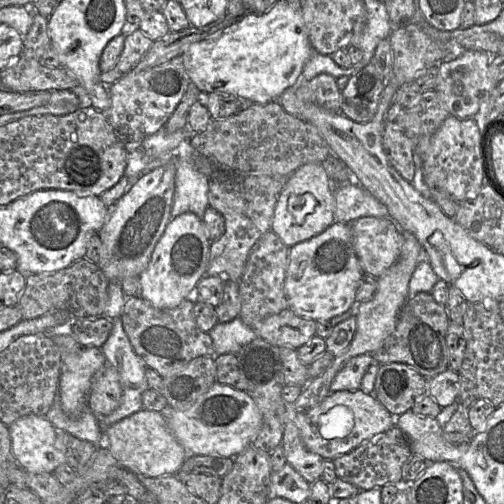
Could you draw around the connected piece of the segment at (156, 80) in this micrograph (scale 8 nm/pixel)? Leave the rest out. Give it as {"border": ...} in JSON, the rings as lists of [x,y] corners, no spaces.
{"border":[[[179,57],[143,71],[132,69],[109,86],[111,106],[102,113],[130,153],[131,150],[141,149],[146,137],[164,128],[189,84],[190,80]]]}

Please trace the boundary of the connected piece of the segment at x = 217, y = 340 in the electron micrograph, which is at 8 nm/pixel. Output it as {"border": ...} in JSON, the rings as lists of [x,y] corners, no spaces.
{"border":[[[239,317],[229,322],[217,322],[208,334],[213,342],[215,355],[236,353],[257,337],[255,331]]]}

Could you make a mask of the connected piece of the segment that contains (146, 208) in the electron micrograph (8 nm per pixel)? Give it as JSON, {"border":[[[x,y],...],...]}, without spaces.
{"border":[[[167,163],[138,177],[134,185],[109,207],[109,215],[99,231],[103,257],[98,266],[111,280],[139,277],[148,266],[152,252],[169,220],[175,189],[176,168]]]}

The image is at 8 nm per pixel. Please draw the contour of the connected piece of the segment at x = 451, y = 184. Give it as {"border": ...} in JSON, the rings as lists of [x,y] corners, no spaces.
{"border":[[[449,116],[440,128],[430,137],[430,145],[422,161],[423,186],[428,189],[438,189],[456,199],[458,202],[473,200],[485,183],[483,162],[483,142],[485,126],[480,125],[475,119],[462,120]]]}

